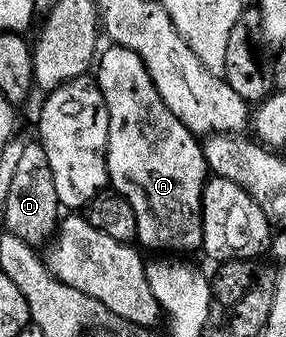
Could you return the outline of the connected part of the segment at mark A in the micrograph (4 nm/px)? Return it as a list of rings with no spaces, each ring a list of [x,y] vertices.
[[[115,44],[107,48],[109,50],[99,51],[98,61],[94,66],[94,81],[100,87],[108,113],[106,157],[111,189],[121,194],[130,204],[130,208],[134,208],[135,241],[141,247],[149,246],[152,252],[199,251],[204,245],[202,240],[202,192],[204,183],[210,177],[201,139],[189,131],[187,126],[170,112],[170,108],[162,100],[138,52]]]

